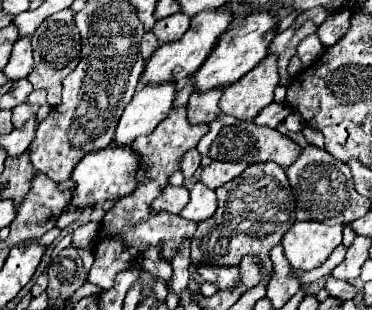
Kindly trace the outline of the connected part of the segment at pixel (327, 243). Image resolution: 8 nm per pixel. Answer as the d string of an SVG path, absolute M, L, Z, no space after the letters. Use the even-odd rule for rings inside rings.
M295 221L283 237L285 257L291 267L311 271L327 261L343 239L343 225L325 225L313 221Z

